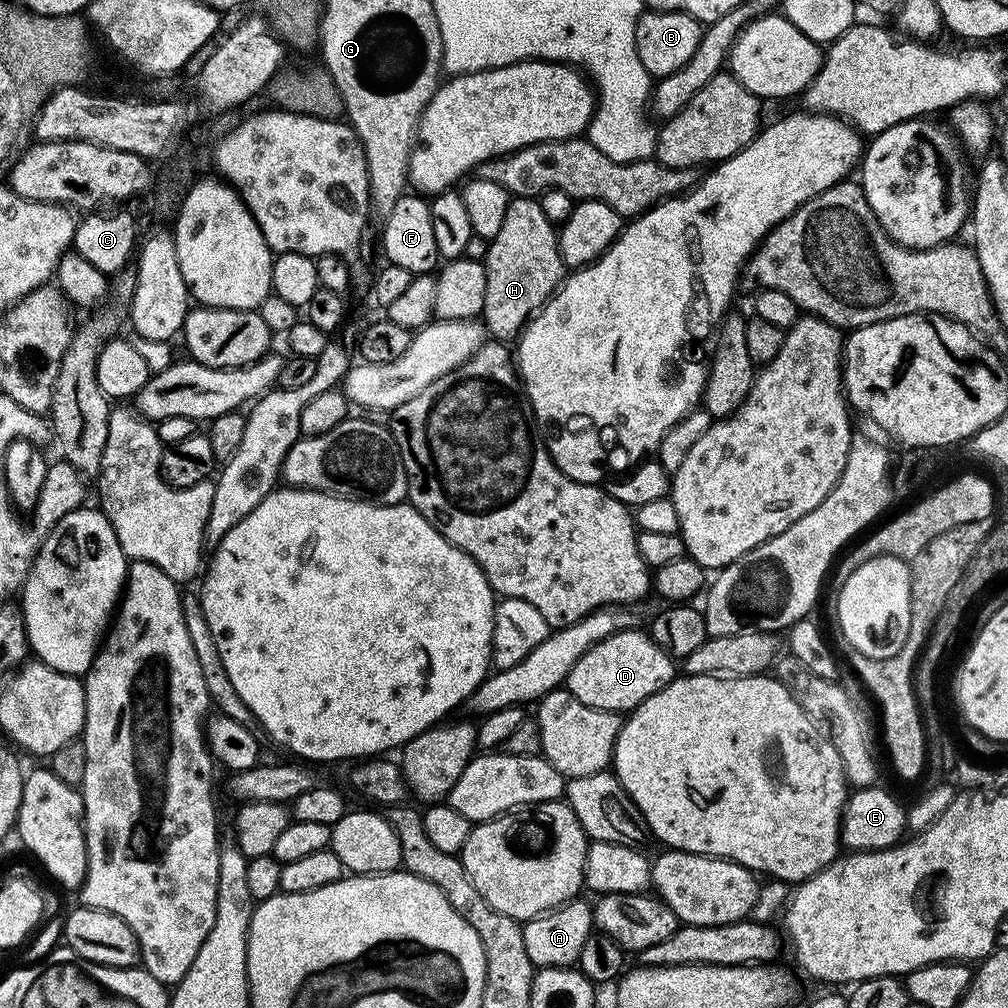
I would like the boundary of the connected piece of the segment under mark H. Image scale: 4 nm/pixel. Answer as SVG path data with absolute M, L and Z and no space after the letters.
M530 196L509 199L506 222L502 222L502 230L498 230L498 234L489 243L488 254L483 261L486 270L486 302L482 320L489 337L500 342L508 342L519 337L524 331L525 324L543 308L566 276L564 259L560 257L557 229L552 221L546 218L539 199Z

